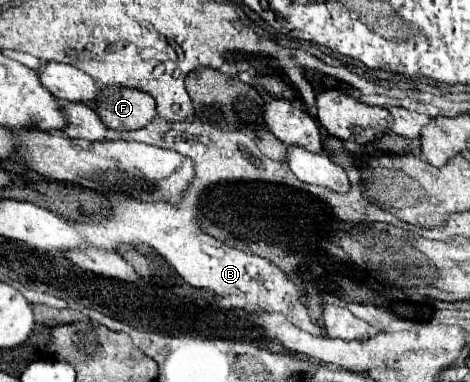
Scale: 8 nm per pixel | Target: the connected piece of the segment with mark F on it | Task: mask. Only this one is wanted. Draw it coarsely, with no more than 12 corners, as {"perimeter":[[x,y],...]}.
{"perimeter":[[99,84],[93,104],[111,130],[139,130],[155,116],[147,92]]}

